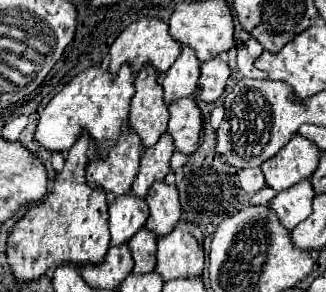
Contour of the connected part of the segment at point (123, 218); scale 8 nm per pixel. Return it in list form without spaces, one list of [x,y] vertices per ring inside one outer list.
[[[128,193],[128,197],[118,197],[110,205],[110,219],[108,219],[112,235],[110,245],[116,247],[128,243],[136,235],[136,231],[144,227],[146,219],[148,219],[148,205],[144,199],[134,197],[132,193]]]

